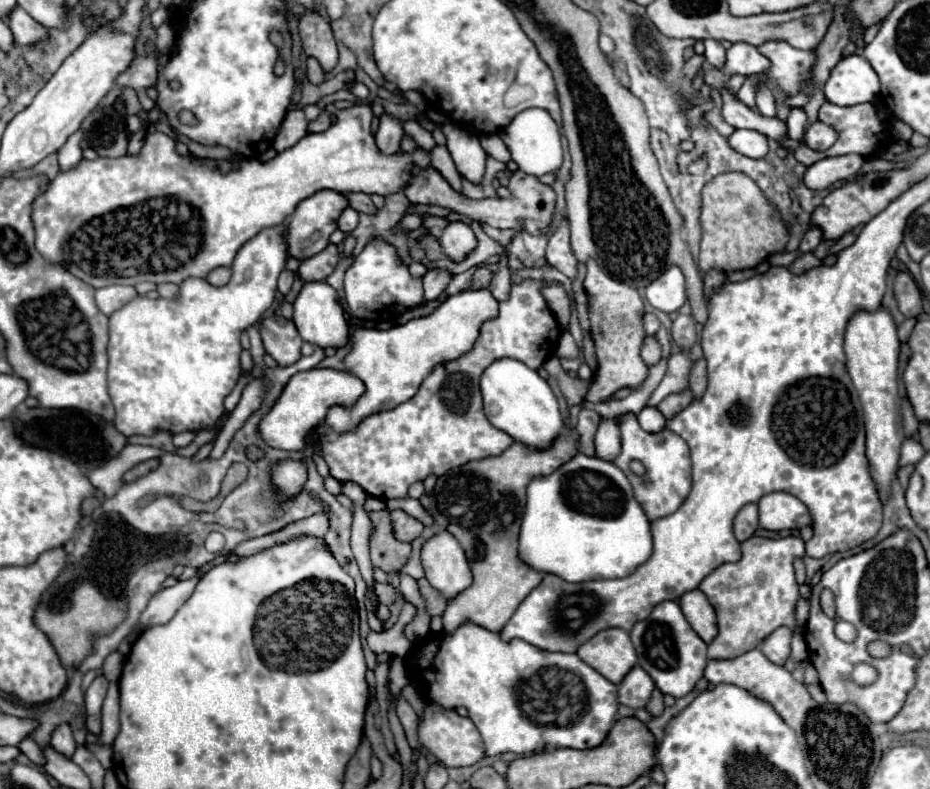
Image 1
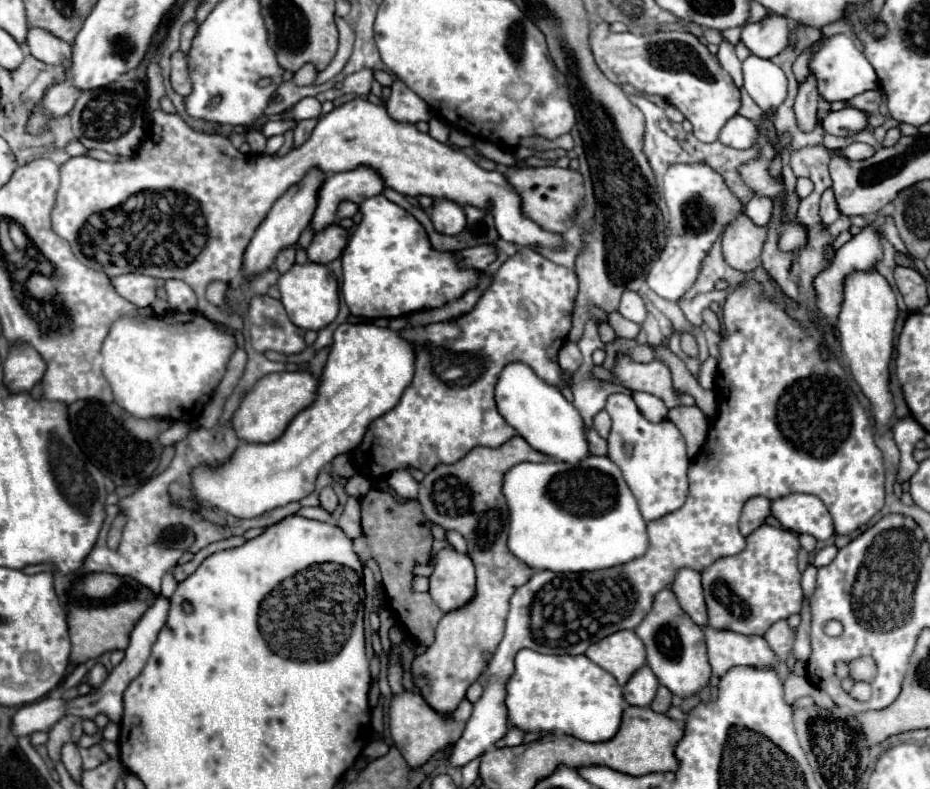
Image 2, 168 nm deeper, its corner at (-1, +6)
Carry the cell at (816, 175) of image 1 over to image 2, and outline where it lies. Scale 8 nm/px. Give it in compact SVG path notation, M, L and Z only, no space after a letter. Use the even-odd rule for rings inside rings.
M851 143L843 149L837 151L837 155L849 159L849 161L861 161L861 159L867 159L875 153L875 149L871 145L865 145L865 143Z

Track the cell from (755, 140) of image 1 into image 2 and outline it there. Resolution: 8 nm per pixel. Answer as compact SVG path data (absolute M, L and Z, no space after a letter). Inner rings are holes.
M735 115L719 133L719 141L723 145L735 147L735 149L749 149L759 139L759 127L755 121L745 119L741 115Z

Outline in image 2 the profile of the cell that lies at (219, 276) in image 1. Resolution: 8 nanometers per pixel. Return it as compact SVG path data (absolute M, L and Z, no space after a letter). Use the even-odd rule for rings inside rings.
M213 281L209 287L207 287L207 301L213 303L213 305L223 305L225 301L225 291L227 291L227 283L225 281Z

